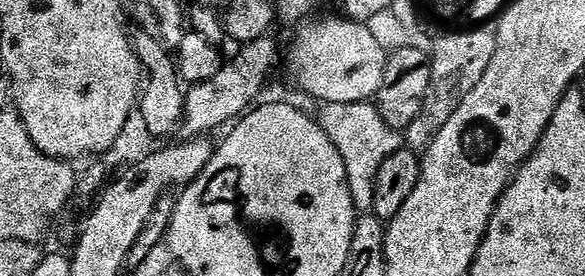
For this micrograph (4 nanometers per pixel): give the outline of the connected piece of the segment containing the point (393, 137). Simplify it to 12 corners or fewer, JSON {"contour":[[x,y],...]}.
{"contour":[[373,102],[322,103],[354,210],[373,212],[376,173],[404,139]]}

